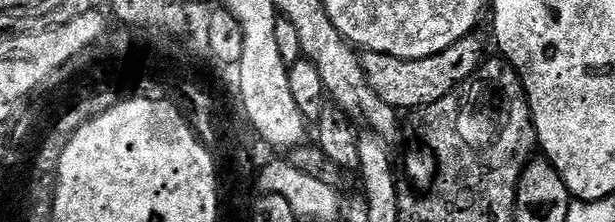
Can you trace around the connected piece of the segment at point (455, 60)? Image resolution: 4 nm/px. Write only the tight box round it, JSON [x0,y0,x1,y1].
[359,32,485,112]

